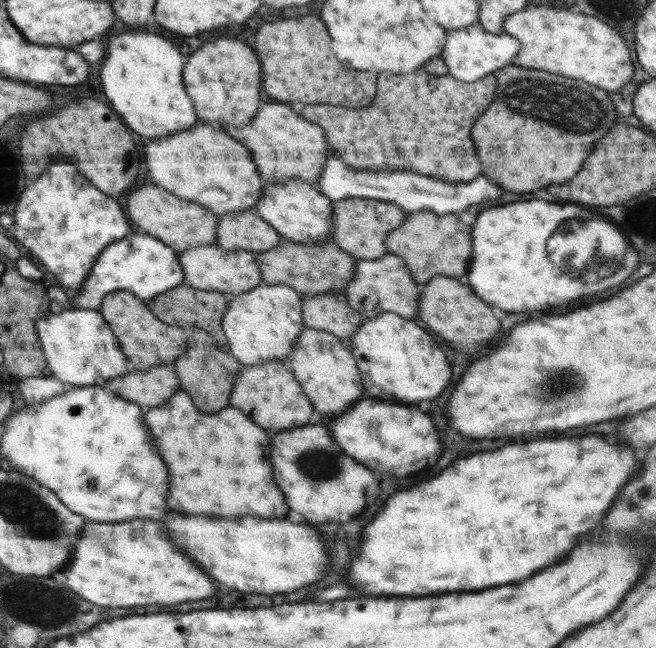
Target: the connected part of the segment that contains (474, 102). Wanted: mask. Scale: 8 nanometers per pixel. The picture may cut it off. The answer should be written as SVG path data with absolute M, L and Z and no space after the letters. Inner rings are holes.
M416 70L402 76L382 72L378 76L378 94L374 102L368 108L350 110L348 114L356 114L356 122L362 124L356 124L354 130L368 132L366 136L360 134L360 140L334 140L334 106L330 104L306 106L300 116L322 126L327 144L338 157L342 154L352 156L345 163L353 168L376 166L376 170L412 170L440 178L444 182L470 182L472 178L482 174L482 166L476 158L476 148L470 138L470 130L478 116L484 114L486 108L492 104L496 84L496 77L492 73L470 84L454 80L454 84L448 84L450 92L446 92L448 106L452 108L444 108L444 76L432 76L424 70ZM376 144L380 148L374 154L382 156L382 164L372 164L370 160L366 160L370 158L372 146Z

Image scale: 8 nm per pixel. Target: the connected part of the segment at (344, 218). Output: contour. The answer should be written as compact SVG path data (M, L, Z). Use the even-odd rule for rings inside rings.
M347 198L332 204L333 227L330 239L342 251L355 260L376 260L387 254L386 237L396 230L407 217L407 213L397 204L369 198Z

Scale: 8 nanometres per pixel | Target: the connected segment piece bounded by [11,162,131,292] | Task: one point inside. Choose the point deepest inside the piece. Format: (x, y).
(66, 223)

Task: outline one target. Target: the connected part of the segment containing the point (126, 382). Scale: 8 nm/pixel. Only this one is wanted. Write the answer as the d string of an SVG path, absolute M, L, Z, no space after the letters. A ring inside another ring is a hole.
M170 364L153 366L150 370L131 369L124 376L111 378L105 388L118 395L120 398L135 402L146 409L164 404L175 392L181 390L181 382L175 371L174 364Z

